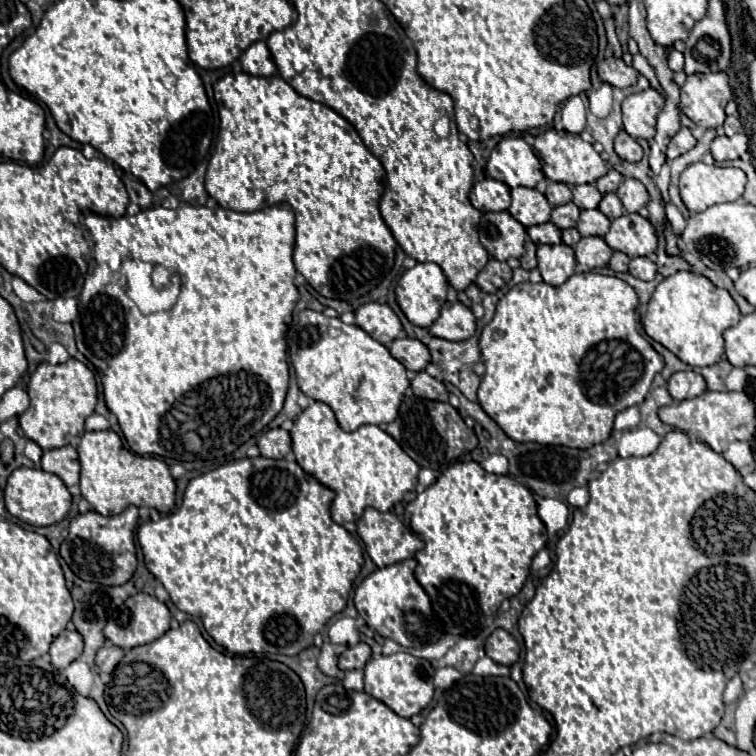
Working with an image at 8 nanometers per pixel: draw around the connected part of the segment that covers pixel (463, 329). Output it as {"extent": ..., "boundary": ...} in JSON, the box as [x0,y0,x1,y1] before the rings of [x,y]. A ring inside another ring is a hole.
{"extent":[429,302,477,342],"boundary":[[[447,302],[441,308],[441,316],[429,326],[429,332],[431,336],[459,342],[475,334],[475,322],[477,320],[467,306],[463,306],[461,302],[455,302],[455,304]]]}

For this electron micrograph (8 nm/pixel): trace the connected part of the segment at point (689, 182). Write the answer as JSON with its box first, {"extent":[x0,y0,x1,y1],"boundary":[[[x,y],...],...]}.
{"extent":[679,164,747,212],"boundary":[[[691,164],[679,178],[681,200],[689,212],[703,212],[713,204],[735,202],[741,198],[747,176],[739,168]]]}

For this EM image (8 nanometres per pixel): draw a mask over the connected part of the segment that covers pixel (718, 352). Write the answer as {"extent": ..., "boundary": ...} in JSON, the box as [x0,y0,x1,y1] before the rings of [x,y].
{"extent":[643,272,741,366],"boundary":[[[677,272],[655,288],[647,316],[643,320],[645,332],[655,342],[671,350],[689,366],[711,366],[723,358],[723,332],[739,322],[741,314],[725,288],[717,288],[709,278],[693,272]]]}

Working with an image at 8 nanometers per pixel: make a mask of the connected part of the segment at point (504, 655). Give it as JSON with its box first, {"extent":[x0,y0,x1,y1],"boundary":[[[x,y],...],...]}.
{"extent":[485,628,519,666],"boundary":[[[497,628],[497,630],[487,638],[485,652],[487,652],[489,658],[493,658],[495,662],[505,664],[505,666],[511,666],[511,664],[517,662],[517,658],[519,658],[519,646],[517,646],[517,642],[515,642],[513,636],[511,636],[507,630],[503,630],[503,628]]]}

